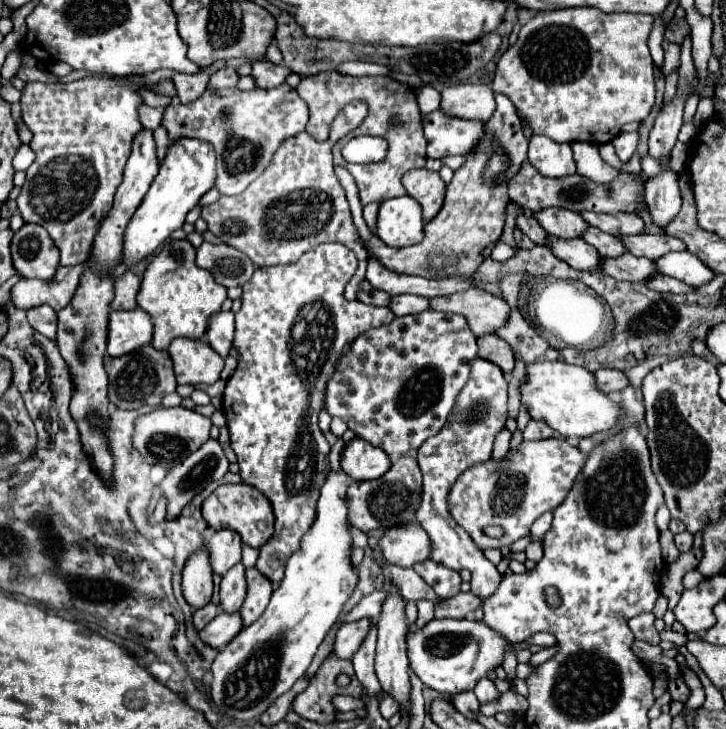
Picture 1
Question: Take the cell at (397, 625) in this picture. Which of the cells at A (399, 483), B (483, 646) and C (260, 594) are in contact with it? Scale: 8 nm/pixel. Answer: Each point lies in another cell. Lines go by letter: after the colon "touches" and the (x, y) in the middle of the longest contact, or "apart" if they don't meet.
A: apart
B: touches (406, 649)
C: apart

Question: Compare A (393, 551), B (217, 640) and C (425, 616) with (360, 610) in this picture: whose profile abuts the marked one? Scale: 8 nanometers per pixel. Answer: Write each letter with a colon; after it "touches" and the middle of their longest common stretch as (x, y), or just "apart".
A: apart
B: apart
C: apart

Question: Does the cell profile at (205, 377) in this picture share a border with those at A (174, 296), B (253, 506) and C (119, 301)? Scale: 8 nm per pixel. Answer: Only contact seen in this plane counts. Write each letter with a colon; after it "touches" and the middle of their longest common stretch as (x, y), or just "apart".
A: touches (184, 337)
B: apart
C: apart

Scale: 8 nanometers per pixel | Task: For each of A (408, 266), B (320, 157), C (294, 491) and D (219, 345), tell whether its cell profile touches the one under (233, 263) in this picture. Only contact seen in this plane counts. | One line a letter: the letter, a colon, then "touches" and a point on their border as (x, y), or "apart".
A: apart
B: touches (242, 252)
C: touches (250, 278)
D: apart

